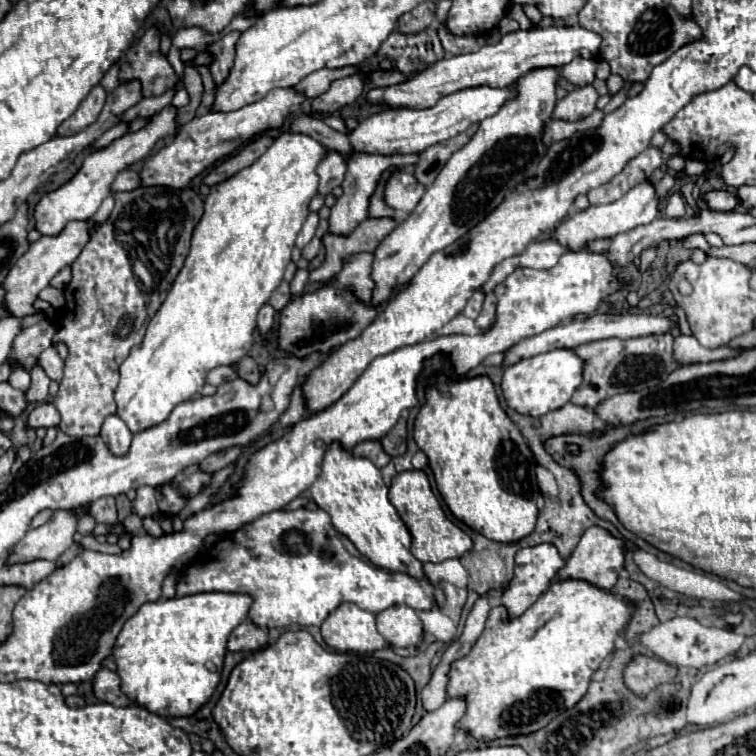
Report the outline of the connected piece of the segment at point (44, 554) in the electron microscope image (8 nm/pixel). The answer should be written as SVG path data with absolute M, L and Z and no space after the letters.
M55 510L47 524L29 530L15 546L7 562L29 562L35 558L57 560L71 544L77 532L79 516L75 510Z

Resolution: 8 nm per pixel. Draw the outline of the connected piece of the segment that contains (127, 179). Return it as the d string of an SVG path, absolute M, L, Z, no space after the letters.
M125 170L125 172L121 172L115 178L115 182L111 184L111 190L113 192L119 192L119 190L135 190L139 184L141 184L139 182L139 174L135 170Z

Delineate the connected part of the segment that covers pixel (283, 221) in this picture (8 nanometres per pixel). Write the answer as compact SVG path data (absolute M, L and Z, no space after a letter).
M281 132L273 144L265 150L265 154L261 154L251 166L243 168L241 172L233 174L231 178L227 178L225 182L219 182L215 186L211 186L211 192L209 196L205 198L205 212L203 212L203 218L197 222L195 230L193 230L193 238L191 238L191 250L185 258L185 264L181 268L181 272L177 274L165 302L161 304L159 312L153 316L153 320L149 322L147 326L147 334L143 338L143 344L133 348L129 358L121 364L119 372L121 372L121 382L115 390L115 402L117 402L117 416L129 426L131 432L139 432L139 430L145 430L149 426L155 426L159 422L163 422L171 410L183 402L183 400L189 400L193 398L199 388L205 384L205 374L215 368L215 366L221 366L221 364L233 364L233 362L239 362L251 348L251 342L253 342L253 330L255 330L255 318L257 318L257 312L259 308L269 300L271 292L281 284L283 280L283 272L285 272L285 266L291 262L291 252L295 248L295 238L309 214L309 202L313 200L313 196L317 194L317 186L319 186L319 176L315 172L317 164L325 158L325 148L311 136L307 134L295 134L295 132Z

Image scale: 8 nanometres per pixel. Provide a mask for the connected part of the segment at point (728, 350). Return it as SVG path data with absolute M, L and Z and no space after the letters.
M677 336L675 344L673 344L673 358L677 360L677 364L685 366L685 364L697 364L697 362L711 362L711 360L729 360L733 356L739 356L739 348L731 348L731 346L721 346L715 350L709 350L705 346L699 346L697 340L693 336Z

